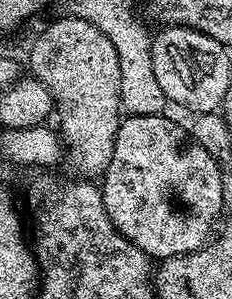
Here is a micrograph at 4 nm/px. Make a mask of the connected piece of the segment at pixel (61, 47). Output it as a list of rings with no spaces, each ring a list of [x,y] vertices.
[[[71,17],[50,23],[34,39],[30,47],[30,71],[52,93],[58,123],[57,130],[65,144],[64,155],[70,158],[70,167],[75,176],[94,181],[105,175],[108,161],[112,161],[112,149],[116,149],[116,133],[120,122],[120,57],[116,57],[116,45],[86,19]]]

